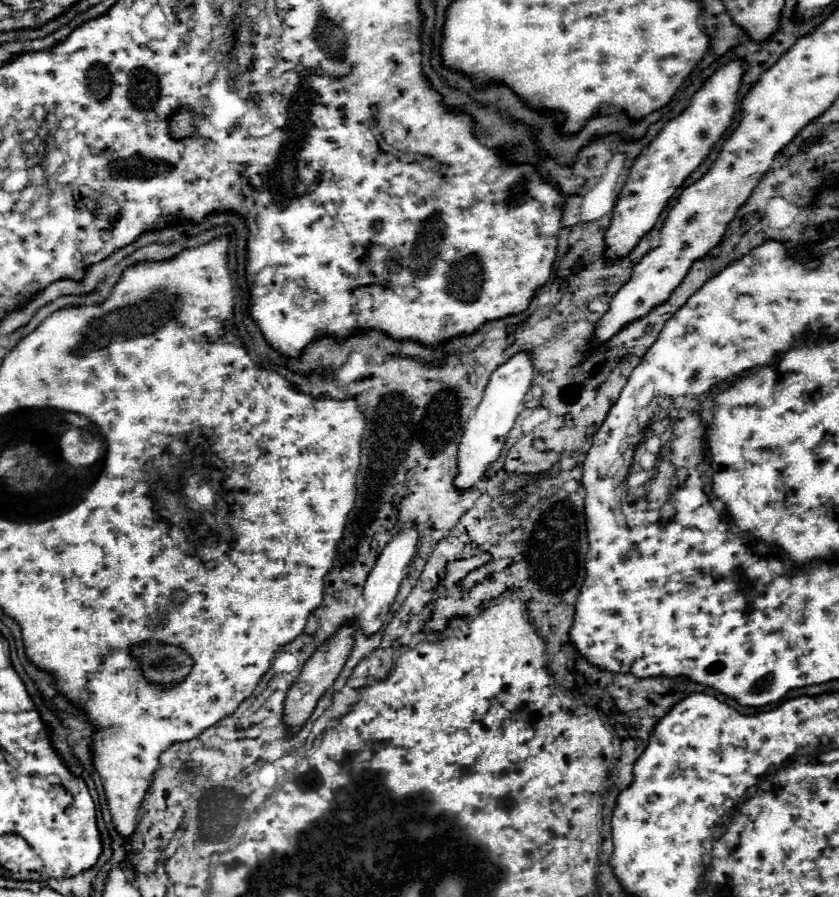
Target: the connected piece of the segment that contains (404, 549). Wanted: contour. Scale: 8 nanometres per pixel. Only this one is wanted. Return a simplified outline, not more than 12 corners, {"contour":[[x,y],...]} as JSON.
{"contour":[[406,528],[380,552],[356,618],[364,636],[382,628],[416,552]]}

